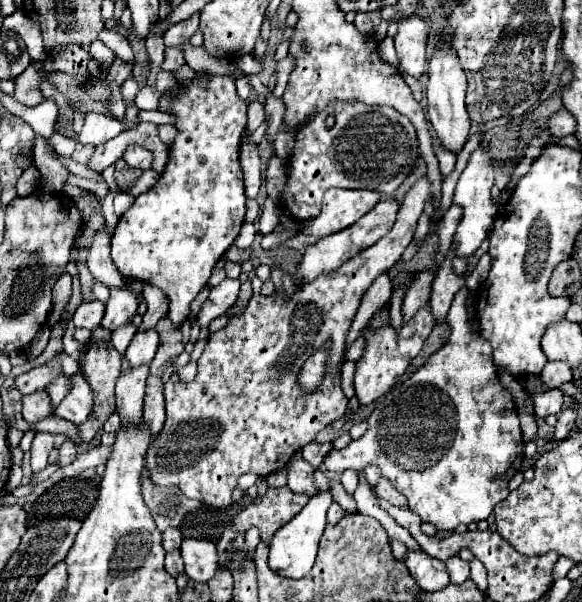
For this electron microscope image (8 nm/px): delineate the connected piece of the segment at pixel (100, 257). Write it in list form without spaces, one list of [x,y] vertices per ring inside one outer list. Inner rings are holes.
[[[100,229],[96,231],[96,237],[92,241],[92,247],[90,247],[90,255],[88,255],[88,261],[86,261],[90,273],[94,275],[96,281],[100,281],[102,285],[106,287],[116,287],[116,289],[124,289],[124,287],[130,287],[136,295],[142,295],[142,289],[144,289],[144,283],[132,279],[130,283],[126,283],[124,275],[116,269],[116,265],[112,263],[110,259],[110,235],[106,229]]]

